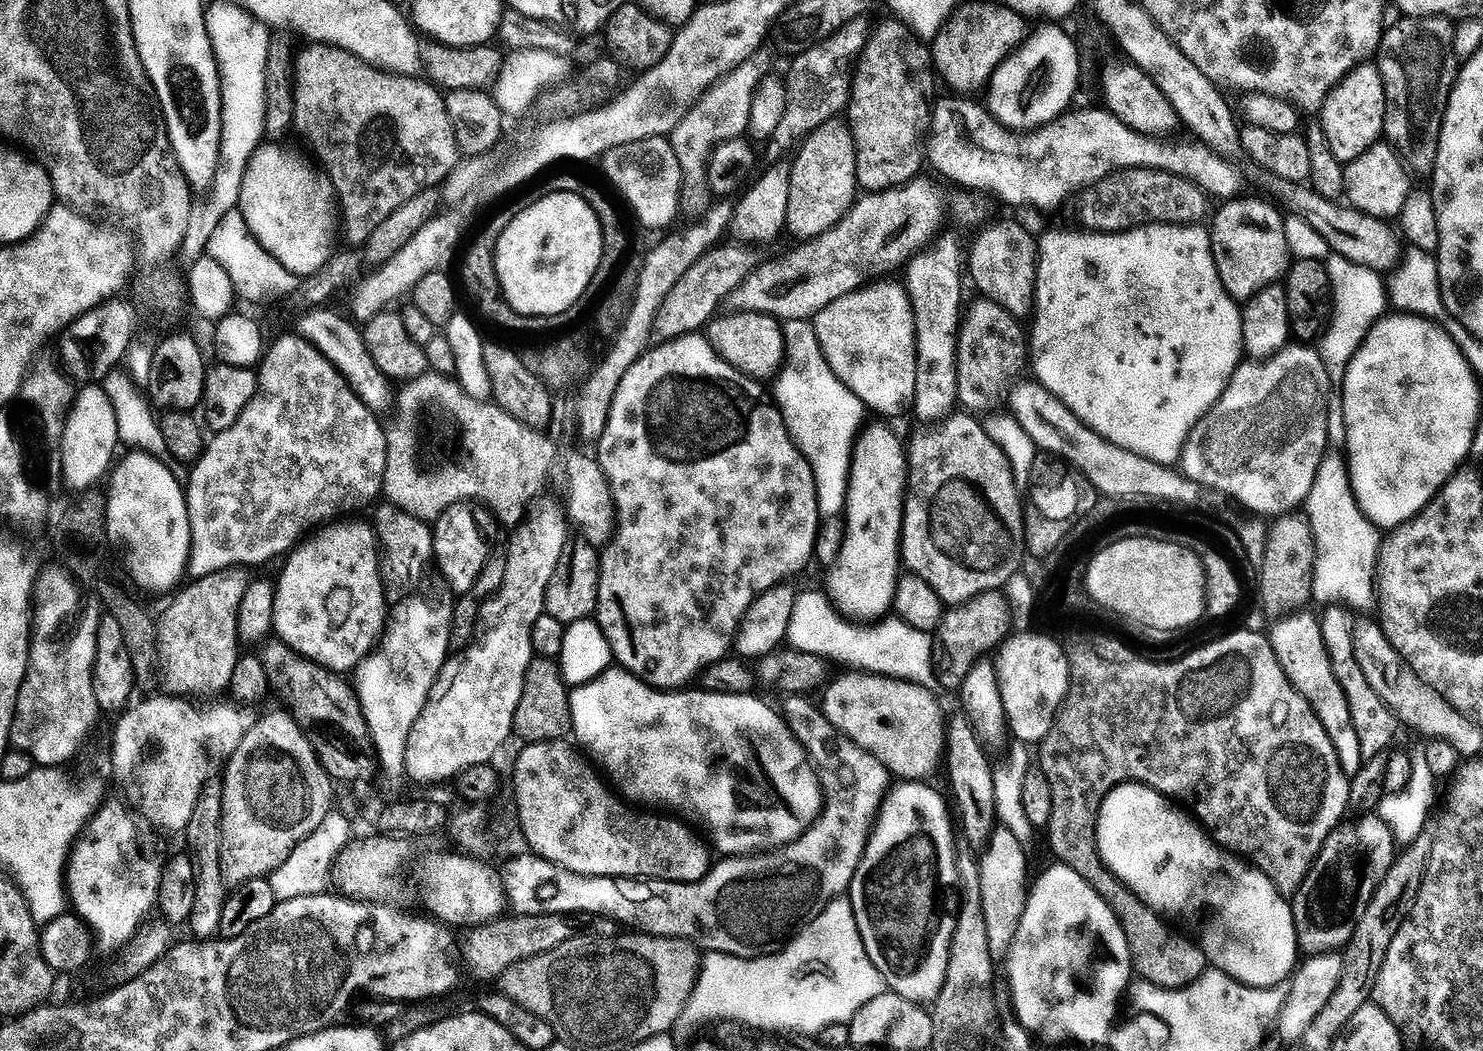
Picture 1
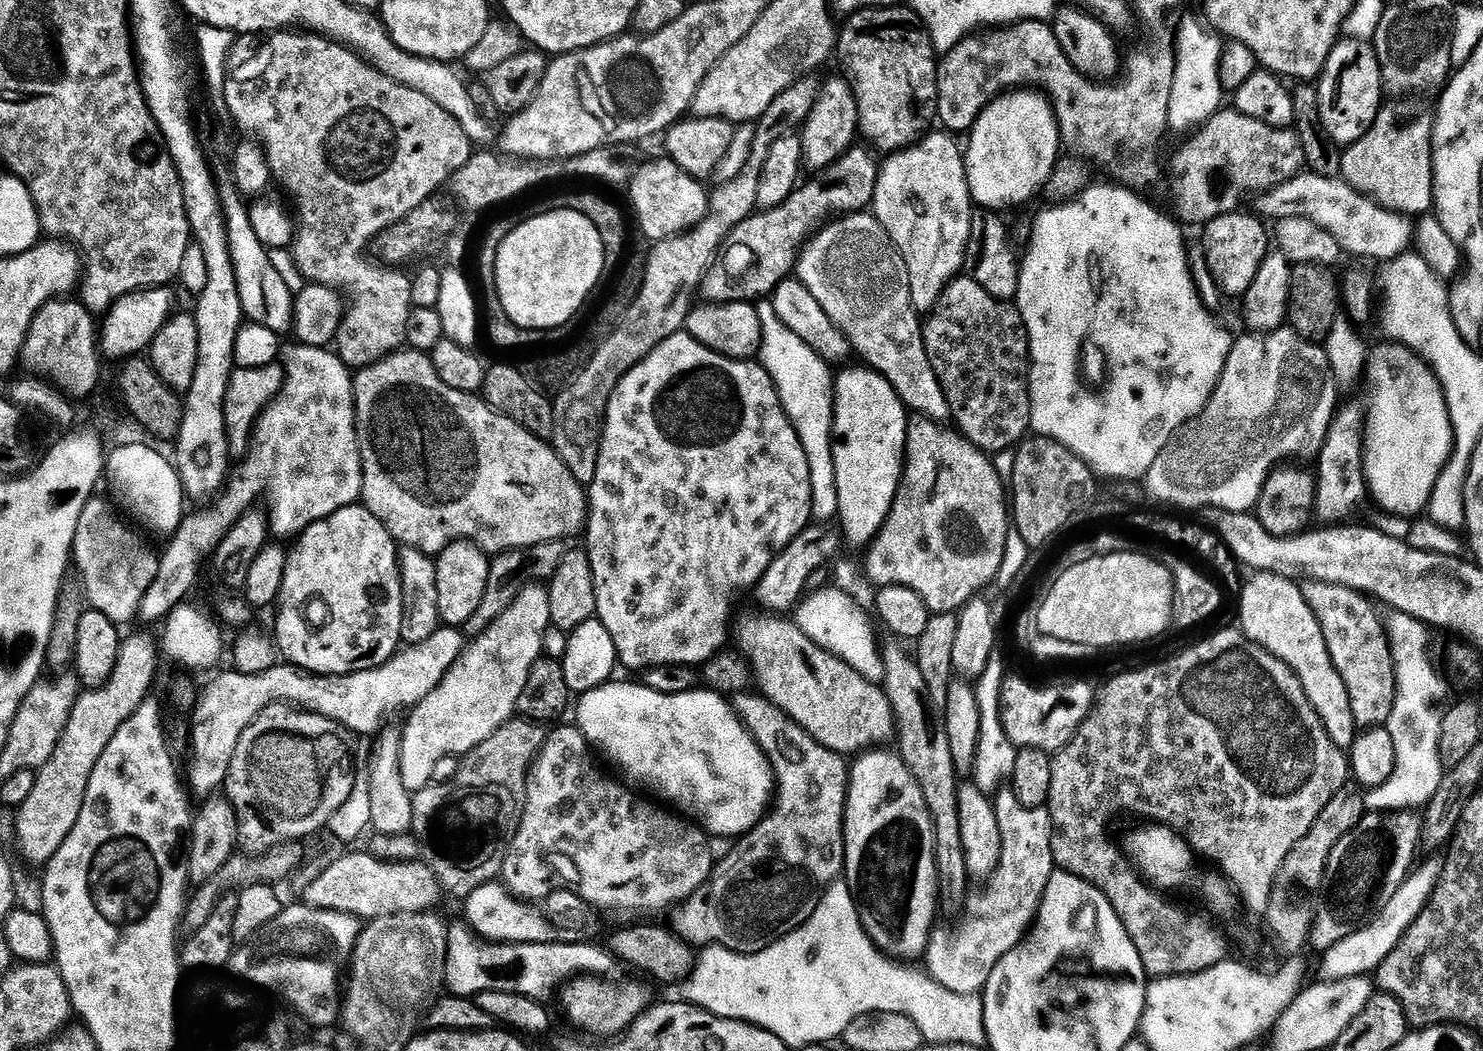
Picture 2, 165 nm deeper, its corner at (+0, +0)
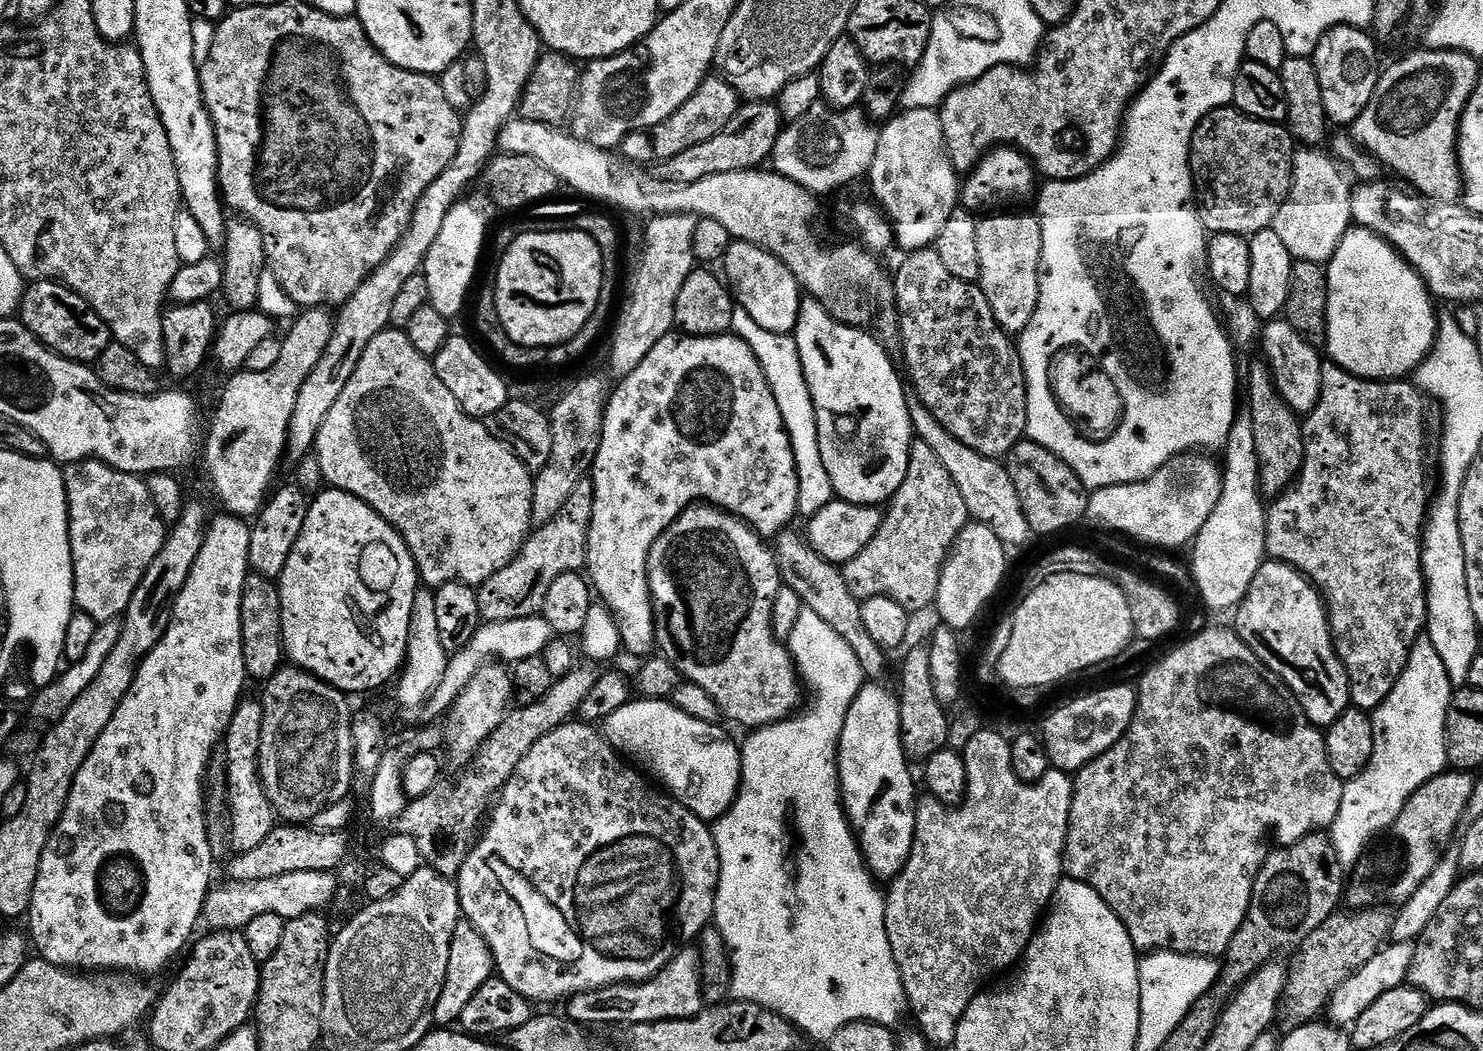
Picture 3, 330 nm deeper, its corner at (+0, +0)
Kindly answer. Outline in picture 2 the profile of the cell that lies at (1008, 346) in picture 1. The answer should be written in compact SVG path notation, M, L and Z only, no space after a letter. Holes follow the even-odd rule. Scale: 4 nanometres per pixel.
M961 274L948 283L940 296L940 301L935 304L931 312L927 313L922 325L926 354L929 356L930 366L933 367L934 374L937 375L938 382L945 392L946 402L949 403L949 408L952 411L951 419L954 424L956 422L957 425L955 424L955 427L960 435L967 438L981 452L995 454L1008 449L1015 449L1029 435L1032 426L1032 419L1030 418L1030 386L1028 385L1028 370L1030 367L1028 331L1022 322L1020 312L1015 303L996 300L971 275Z

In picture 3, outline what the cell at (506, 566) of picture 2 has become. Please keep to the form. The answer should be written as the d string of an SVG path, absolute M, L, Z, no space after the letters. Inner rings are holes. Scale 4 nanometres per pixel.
M591 477L577 484L558 515L539 527L524 547L497 574L479 587L480 617L485 623L522 619L537 615L548 590L565 573L581 571L588 559L588 524L593 514L594 488Z

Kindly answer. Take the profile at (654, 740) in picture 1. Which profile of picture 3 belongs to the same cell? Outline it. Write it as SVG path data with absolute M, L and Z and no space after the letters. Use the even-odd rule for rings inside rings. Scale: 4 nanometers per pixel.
M632 698L629 699L626 706L614 710L612 714L603 719L602 736L605 741L609 740L612 743L611 747L615 751L629 761L636 762L636 759L640 759L645 764L643 767L671 795L676 797L679 804L686 805L698 819L705 822L715 822L728 813L728 809L736 801L736 795L740 792L741 749L737 745L735 748L724 737L724 732L718 725L719 723L711 720L699 720L686 714L677 704L672 703L671 699Z

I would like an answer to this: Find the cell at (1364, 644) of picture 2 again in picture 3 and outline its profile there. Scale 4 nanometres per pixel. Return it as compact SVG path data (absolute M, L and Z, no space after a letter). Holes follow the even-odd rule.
M1324 362L1320 365L1320 400L1316 403L1314 410L1307 413L1303 421L1304 433L1304 464L1301 467L1300 475L1287 491L1281 493L1279 497L1271 501L1267 509L1267 520L1265 522L1265 550L1267 555L1274 560L1280 560L1283 564L1296 568L1303 576L1308 577L1316 585L1316 591L1324 598L1325 605L1328 609L1328 624L1332 628L1332 642L1336 645L1336 653L1344 668L1348 672L1348 683L1352 690L1351 703L1359 708L1361 712L1372 714L1380 704L1386 702L1387 696L1394 690L1395 683L1398 682L1404 667L1407 666L1407 660L1411 656L1412 648L1417 640L1421 639L1428 622L1427 598L1425 596L1424 574L1421 568L1421 535L1425 527L1425 520L1422 519L1422 502L1430 502L1430 498L1404 498L1404 494L1382 494L1386 492L1392 484L1392 476L1404 474L1404 464L1406 460L1412 458L1404 456L1406 450L1406 440L1410 440L1412 450L1418 448L1420 434L1418 430L1406 430L1406 420L1398 420L1396 428L1392 432L1380 432L1376 436L1376 442L1362 446L1360 448L1360 396L1374 396L1374 392L1392 392L1388 388L1394 386L1394 380L1363 380L1361 376L1350 374L1342 370L1337 364ZM1372 560L1400 560L1400 608L1392 605L1392 584L1384 580L1379 584L1376 581L1376 564Z

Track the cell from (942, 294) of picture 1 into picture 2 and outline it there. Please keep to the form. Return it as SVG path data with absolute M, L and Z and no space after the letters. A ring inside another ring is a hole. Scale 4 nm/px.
M936 131L921 136L909 148L891 153L881 163L871 206L905 259L912 304L920 314L931 312L948 283L961 275L974 211L964 169L965 153L956 145L955 135Z

